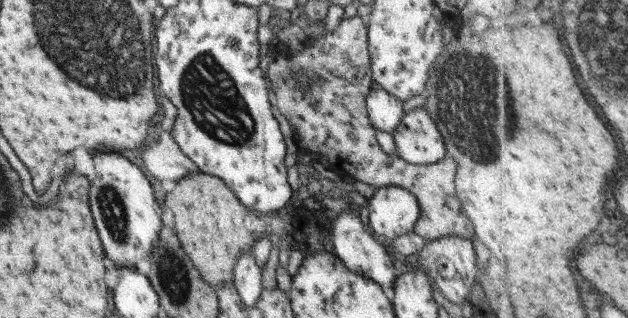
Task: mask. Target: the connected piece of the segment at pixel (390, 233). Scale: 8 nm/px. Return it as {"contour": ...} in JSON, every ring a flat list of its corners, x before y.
{"contour":[[399,186,375,188,367,202,368,224,374,234,385,239,391,240,411,232,419,218,417,199]]}

